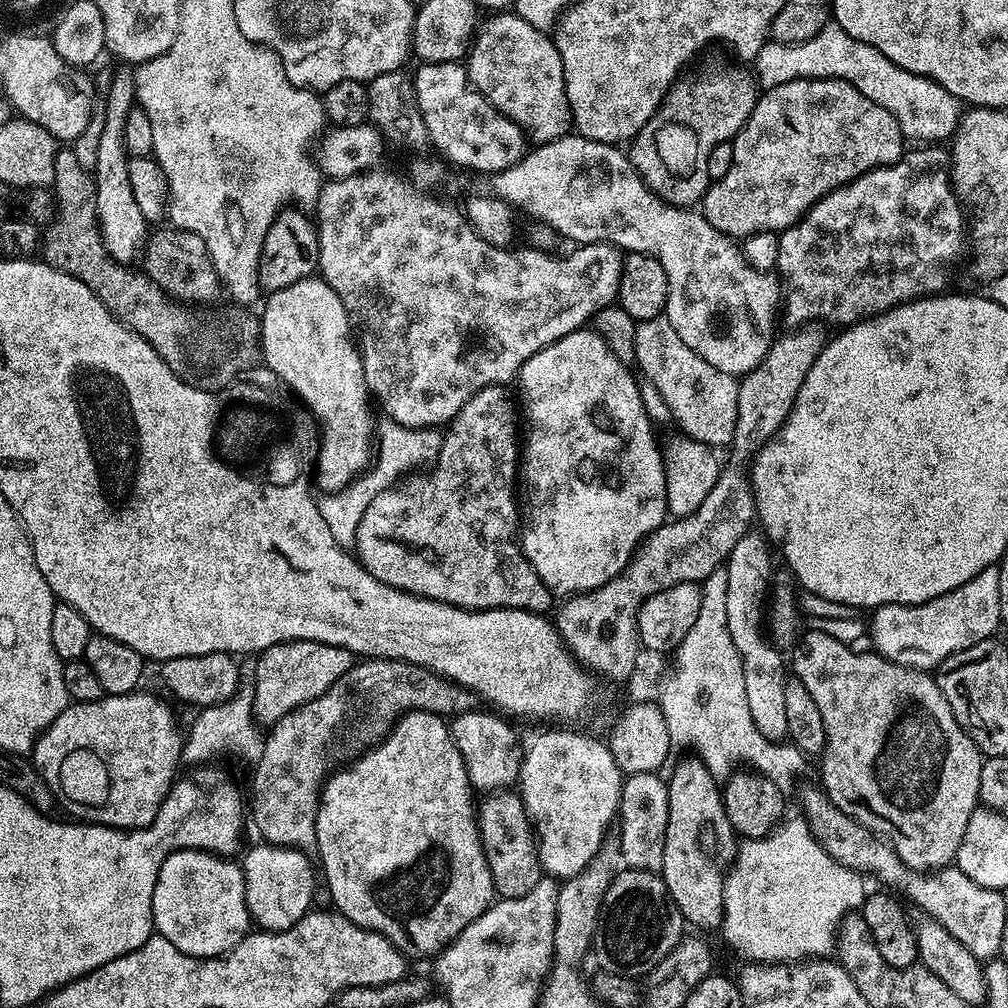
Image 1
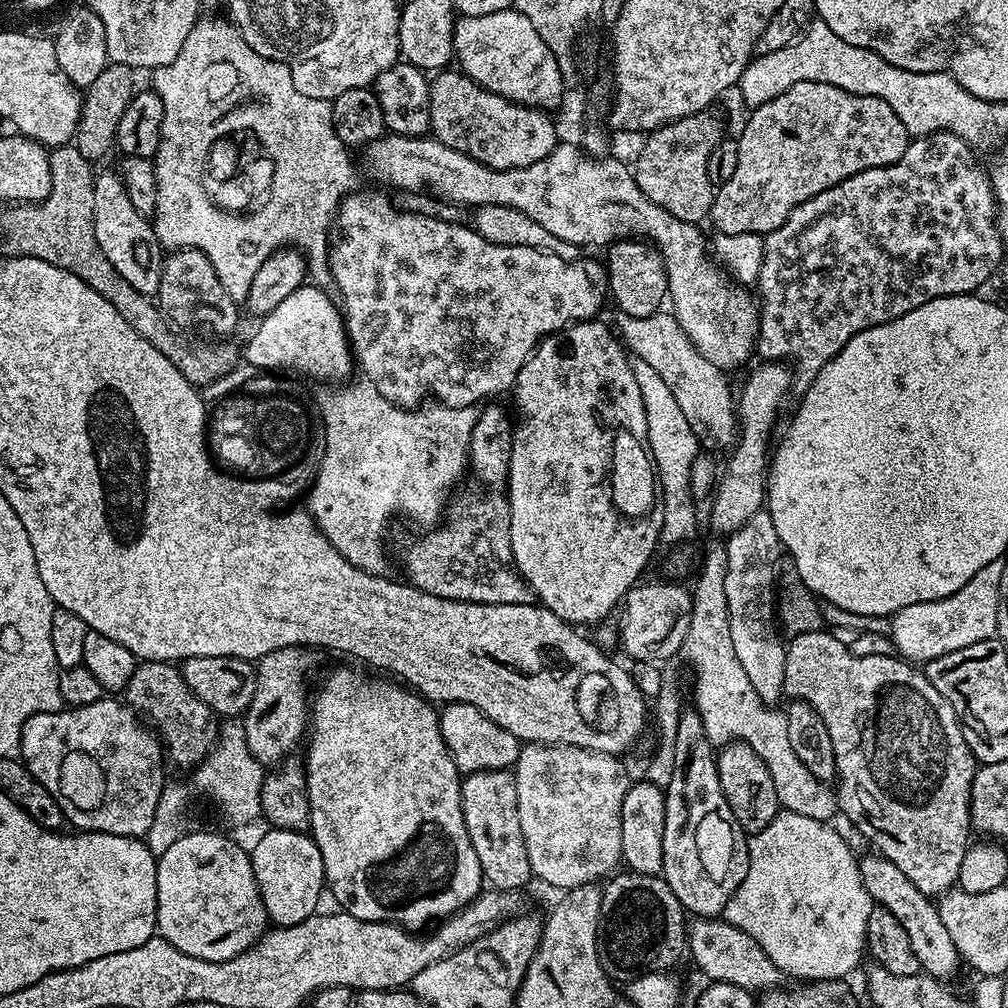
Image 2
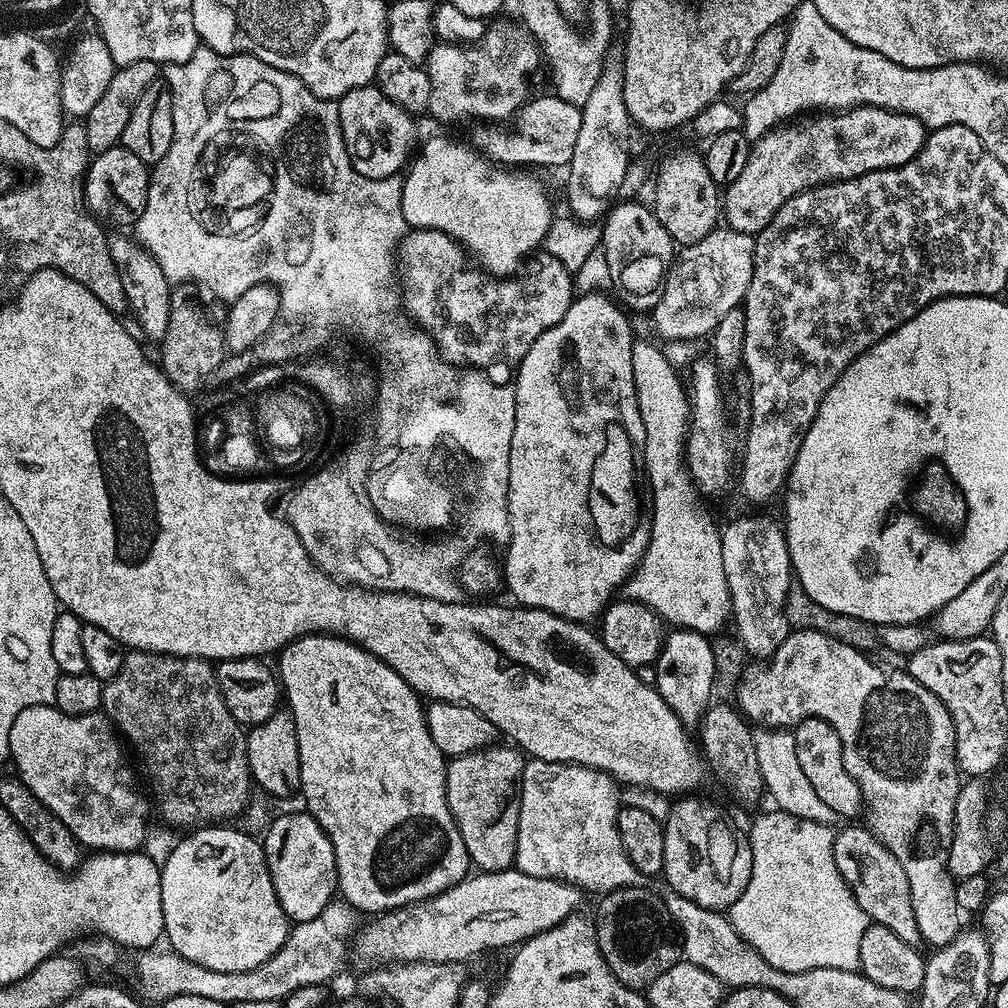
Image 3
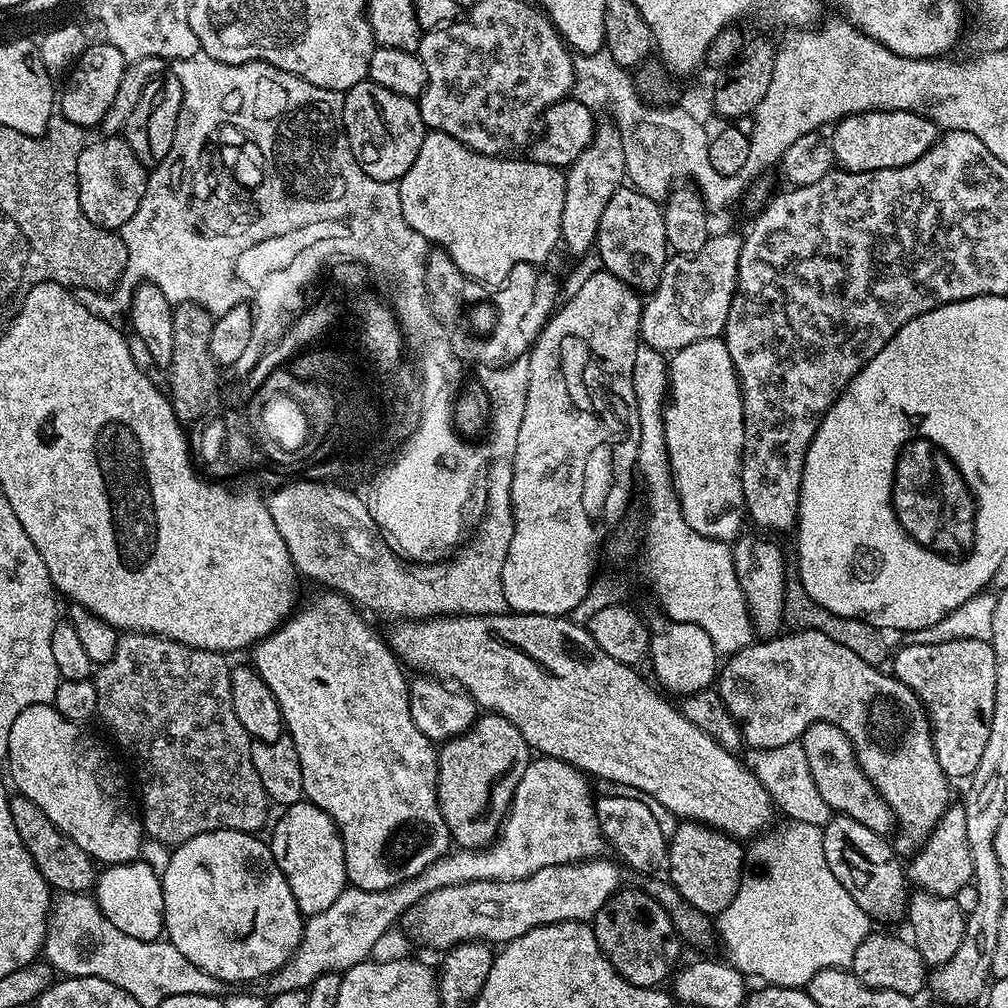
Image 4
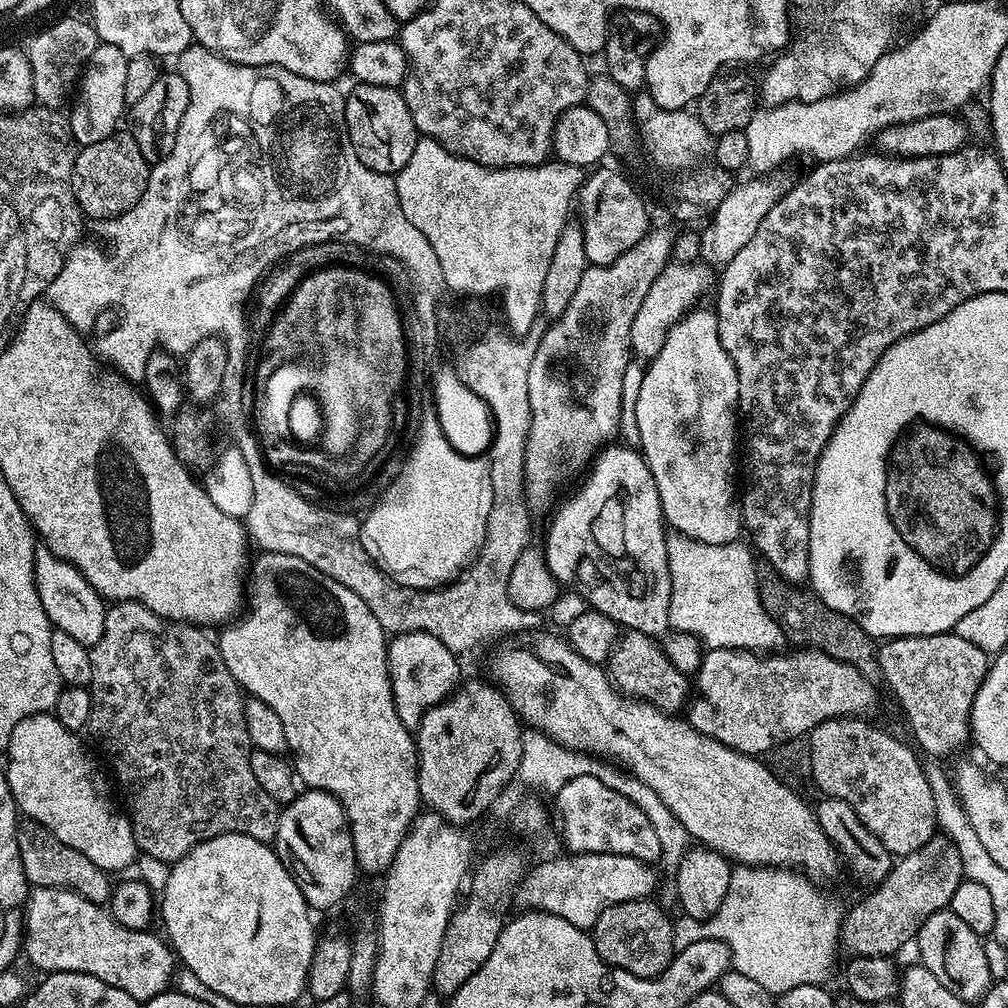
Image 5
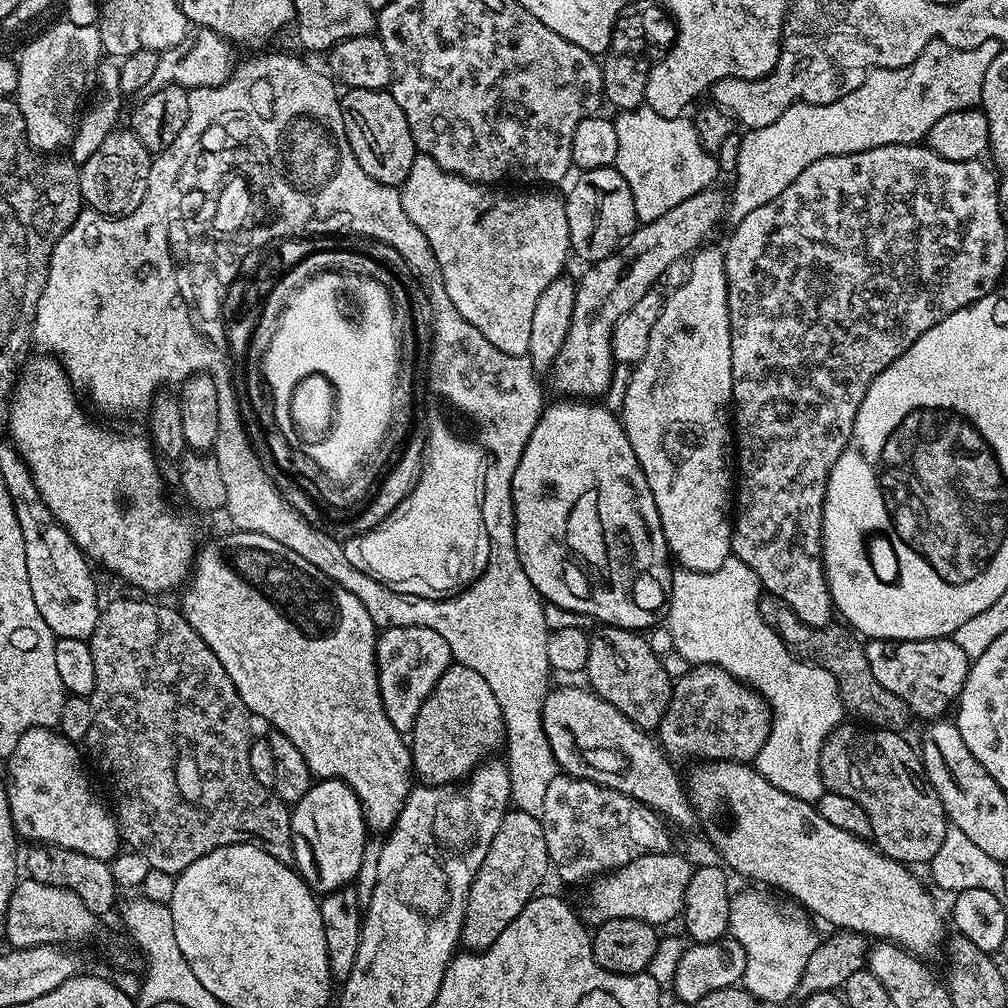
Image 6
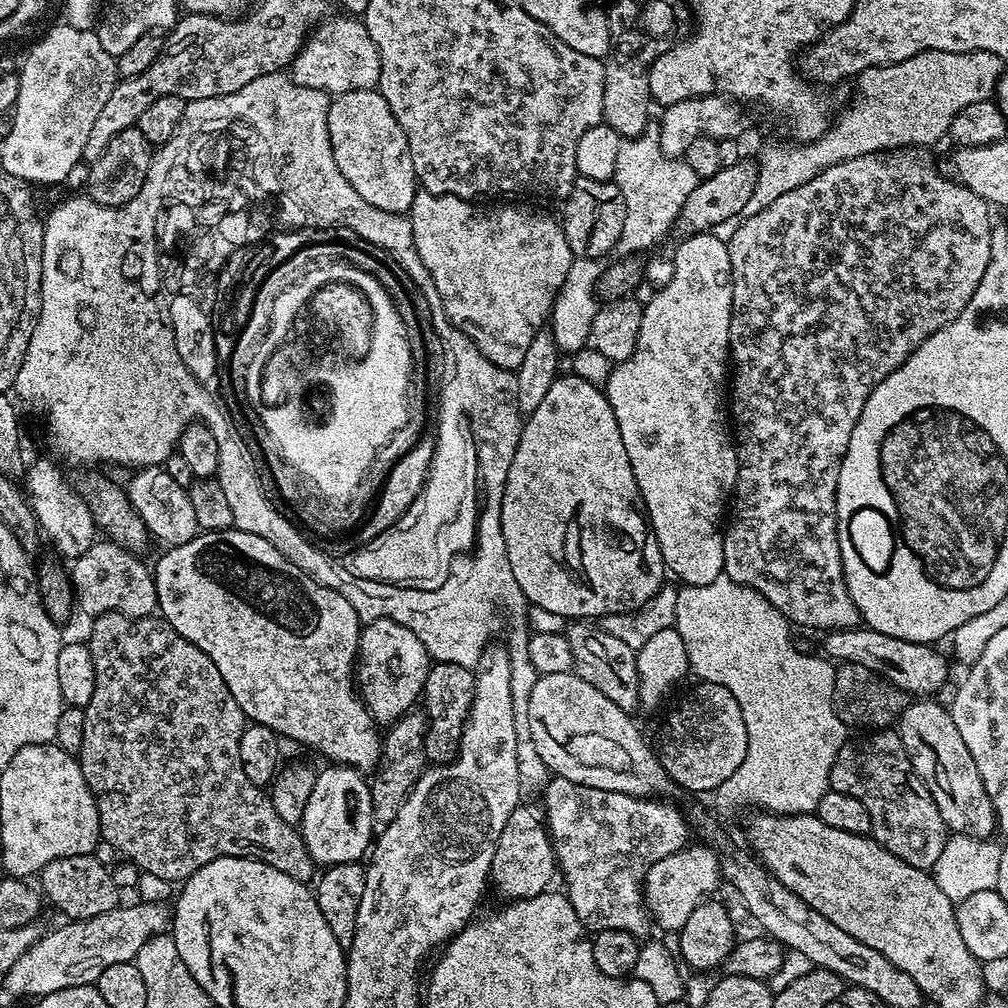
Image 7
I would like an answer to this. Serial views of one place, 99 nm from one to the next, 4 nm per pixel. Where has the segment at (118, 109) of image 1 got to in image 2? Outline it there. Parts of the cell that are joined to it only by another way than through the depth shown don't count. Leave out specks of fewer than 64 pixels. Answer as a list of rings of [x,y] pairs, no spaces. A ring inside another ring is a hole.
[[[99,171],[96,175],[94,220],[94,234],[99,249],[114,270],[144,296],[157,295],[161,284],[164,250],[160,246],[153,223],[147,217],[138,214],[117,171]]]

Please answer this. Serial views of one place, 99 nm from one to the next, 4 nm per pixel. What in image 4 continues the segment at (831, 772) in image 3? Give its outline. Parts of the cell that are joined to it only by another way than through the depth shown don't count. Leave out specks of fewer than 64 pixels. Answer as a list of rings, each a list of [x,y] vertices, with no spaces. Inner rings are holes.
[[[819,720],[804,731],[798,742],[806,750],[806,766],[810,766],[810,778],[814,778],[814,786],[818,786],[818,794],[822,794],[826,806],[830,806],[833,813],[854,818],[854,822],[862,822],[862,826],[870,826],[870,830],[879,836],[887,837],[894,828],[892,811],[861,770],[850,738],[846,738],[838,726]]]

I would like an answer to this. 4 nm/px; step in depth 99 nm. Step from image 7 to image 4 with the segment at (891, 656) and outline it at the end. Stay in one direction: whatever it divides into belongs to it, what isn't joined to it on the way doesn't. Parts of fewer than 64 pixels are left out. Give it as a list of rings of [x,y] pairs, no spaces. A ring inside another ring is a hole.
[[[953,638],[941,644],[908,644],[895,649],[891,675],[920,697],[932,725],[932,745],[938,766],[953,781],[974,774],[990,738],[996,693],[996,659],[986,640]]]

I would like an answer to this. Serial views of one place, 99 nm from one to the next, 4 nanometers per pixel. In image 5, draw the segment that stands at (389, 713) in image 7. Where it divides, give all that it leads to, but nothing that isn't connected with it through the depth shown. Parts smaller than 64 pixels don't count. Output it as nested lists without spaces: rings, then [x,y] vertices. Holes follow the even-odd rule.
[[[401,632],[388,640],[388,673],[392,679],[394,706],[408,729],[415,729],[429,708],[455,693],[462,680],[456,660],[457,653],[429,632]]]

